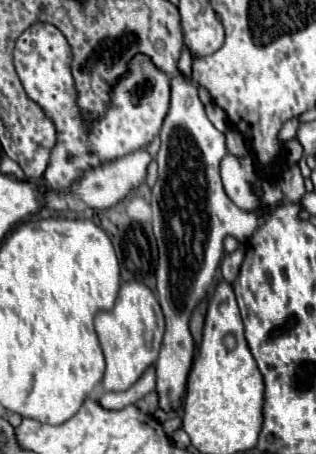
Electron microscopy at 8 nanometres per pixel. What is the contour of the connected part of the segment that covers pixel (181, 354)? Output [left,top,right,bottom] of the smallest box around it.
[152,73,284,413]

